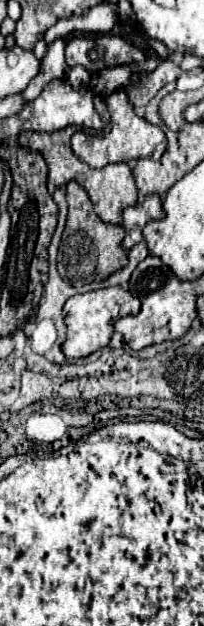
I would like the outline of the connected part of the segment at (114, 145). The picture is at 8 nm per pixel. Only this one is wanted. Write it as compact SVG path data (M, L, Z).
M118 89L118 91L110 93L106 97L106 105L108 105L110 123L112 123L112 129L106 137L76 137L76 135L72 135L72 151L80 161L90 165L92 169L100 169L108 163L122 163L122 161L140 159L140 157L158 159L166 151L164 133L160 131L160 127L150 125L146 119L142 119L134 113L132 105L128 103L126 91Z

